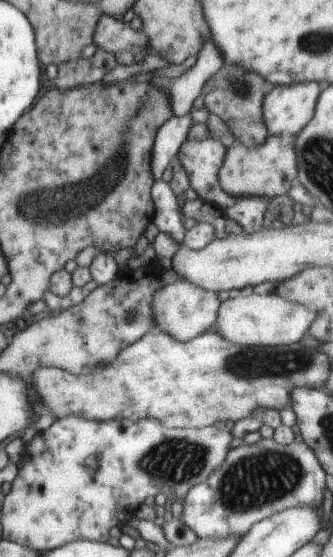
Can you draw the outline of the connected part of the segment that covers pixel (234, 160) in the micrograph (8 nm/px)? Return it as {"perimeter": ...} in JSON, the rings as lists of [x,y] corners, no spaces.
{"perimeter":[[[267,136],[267,139],[257,147],[245,147],[237,140],[227,148],[223,165],[219,169],[219,185],[227,195],[233,197],[265,197],[271,200],[277,195],[285,195],[289,189],[297,184],[297,153],[295,142],[283,145],[279,137]]]}

